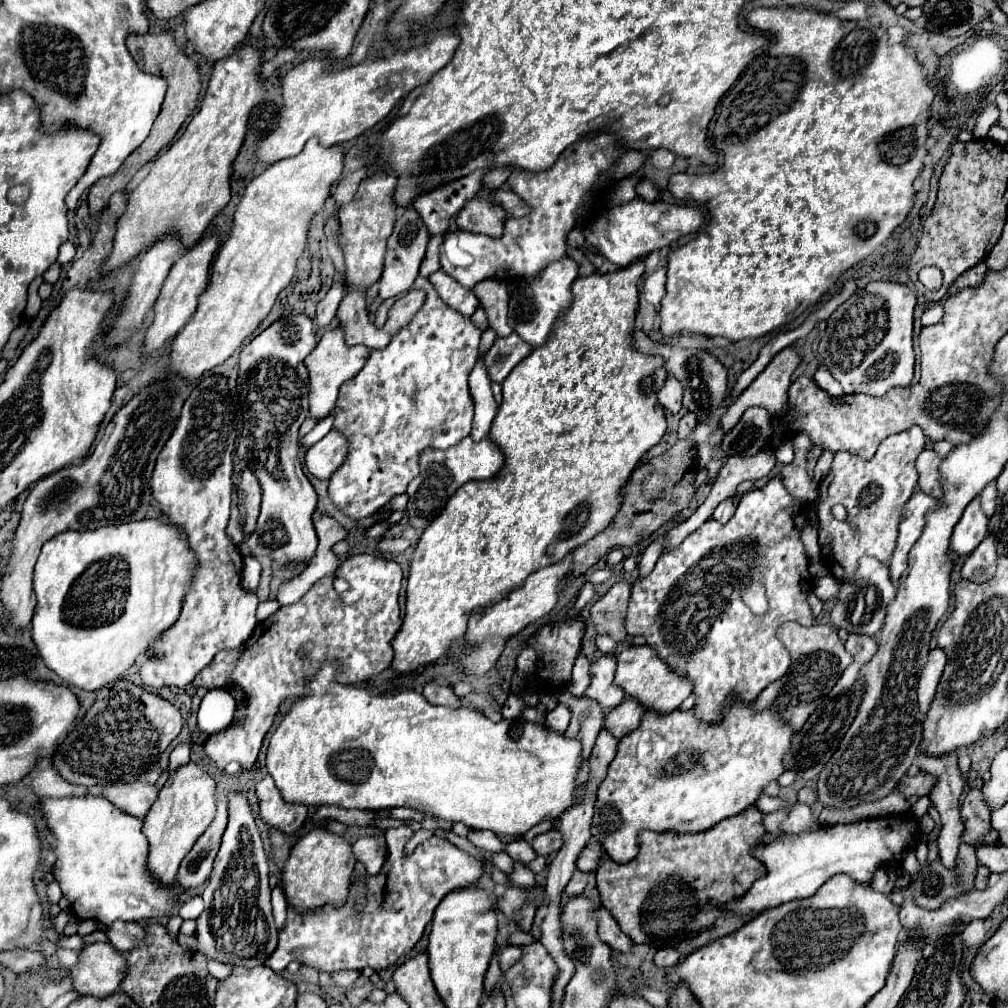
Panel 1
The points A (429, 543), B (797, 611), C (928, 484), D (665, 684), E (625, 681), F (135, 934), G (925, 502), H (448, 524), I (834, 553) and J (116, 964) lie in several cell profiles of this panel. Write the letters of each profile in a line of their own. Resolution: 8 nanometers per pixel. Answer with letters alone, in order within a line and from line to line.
A H
B
C
D E
F
G
I
J

